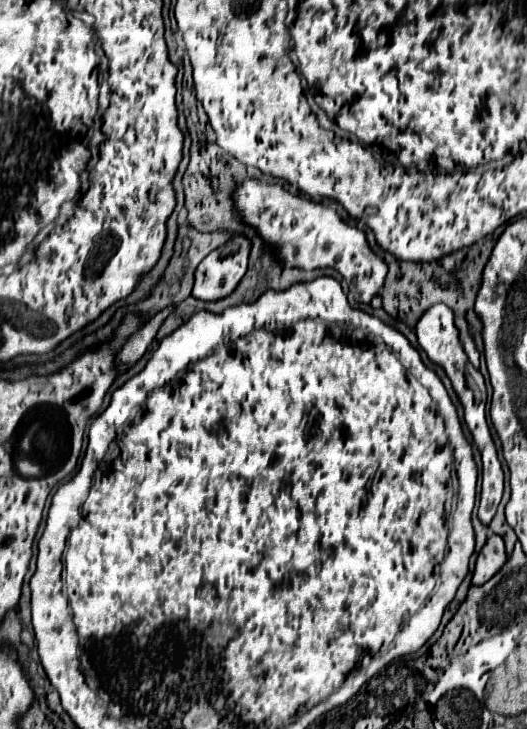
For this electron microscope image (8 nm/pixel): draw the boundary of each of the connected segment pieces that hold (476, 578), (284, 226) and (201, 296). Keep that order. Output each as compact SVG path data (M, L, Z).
M493 534L485 542L485 546L483 546L479 558L477 558L477 564L475 564L475 572L473 572L473 580L471 582L477 584L477 586L485 584L489 578L493 578L493 574L497 574L505 566L507 558L509 556L505 552L503 538L497 536L497 534Z
M247 180L235 190L235 206L243 220L257 228L265 244L277 246L279 258L285 266L299 266L303 270L325 266L335 268L347 280L349 292L357 302L371 302L373 308L381 306L381 296L375 294L383 286L387 264L373 254L365 234L355 226L345 224L335 210L303 196L295 196L281 186L263 184L257 180Z
M237 234L227 244L213 250L207 258L201 260L201 264L195 270L195 284L191 296L197 300L219 300L229 296L247 272L249 252L251 252L251 240L245 234Z

